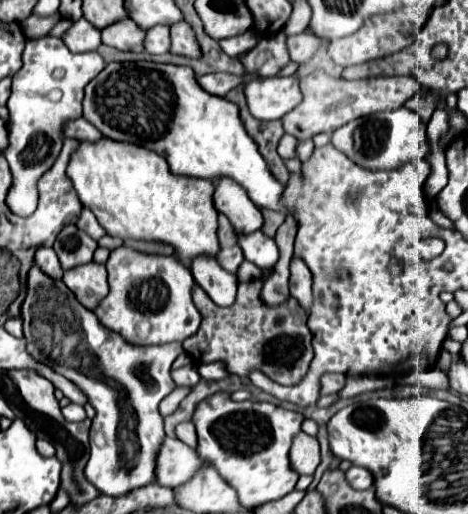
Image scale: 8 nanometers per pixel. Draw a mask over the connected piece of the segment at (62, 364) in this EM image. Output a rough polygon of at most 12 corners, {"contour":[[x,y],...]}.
{"contour":[[34,264],[28,352],[96,410],[86,478],[156,482],[182,344],[136,346]]}

